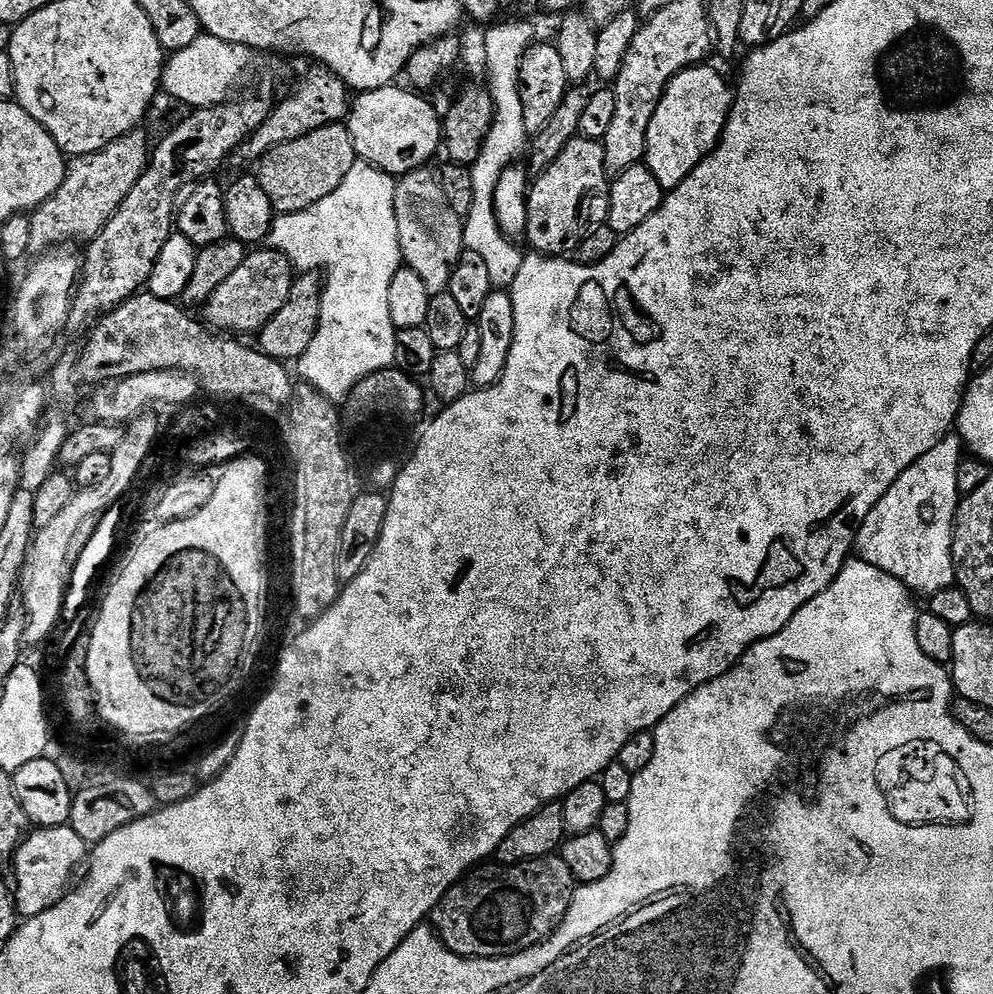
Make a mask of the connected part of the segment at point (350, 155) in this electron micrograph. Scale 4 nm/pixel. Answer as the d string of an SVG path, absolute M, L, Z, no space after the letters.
M343 123L327 124L302 138L294 138L294 142L282 142L282 146L274 146L255 165L256 181L266 190L266 198L270 198L273 209L277 213L297 212L314 206L314 202L322 202L326 194L334 194L338 186L342 186L342 178L350 174L350 170L358 163L354 150L354 142L350 138L347 127Z

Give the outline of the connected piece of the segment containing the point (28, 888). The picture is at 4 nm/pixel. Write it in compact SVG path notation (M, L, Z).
M71 826L29 831L24 841L20 843L14 861L14 869L16 868L14 895L17 913L24 918L41 916L46 909L55 906L56 901L65 895L66 889L73 883L72 875L75 874L76 867L80 863L81 867L89 856L90 846L82 838L78 838L78 834L74 834Z

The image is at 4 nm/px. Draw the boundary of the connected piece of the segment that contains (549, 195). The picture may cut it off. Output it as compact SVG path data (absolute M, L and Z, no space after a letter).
M572 140L528 190L528 217L524 236L533 253L564 258L575 253L580 239L608 218L610 176L604 166L604 146L599 140Z

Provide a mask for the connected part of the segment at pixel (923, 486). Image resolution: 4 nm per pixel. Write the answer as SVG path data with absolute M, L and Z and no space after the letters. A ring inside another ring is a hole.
M949 434L946 438L942 438L942 442L938 442L938 446L934 446L934 450L922 454L922 458L918 458L918 462L914 462L914 466L910 466L905 472L894 482L894 486L890 486L888 493L878 502L878 506L874 506L874 510L870 510L870 514L866 514L866 522L862 522L862 526L856 529L856 546L855 555L861 560L865 560L870 566L878 566L878 570L886 570L886 574L890 574L894 578L898 578L898 582L902 582L908 588L908 591L920 598L927 598L938 594L938 590L946 590L956 584L956 567L952 561L952 530L956 522L956 509L962 499L958 490L958 466L962 459L962 441L959 435Z

